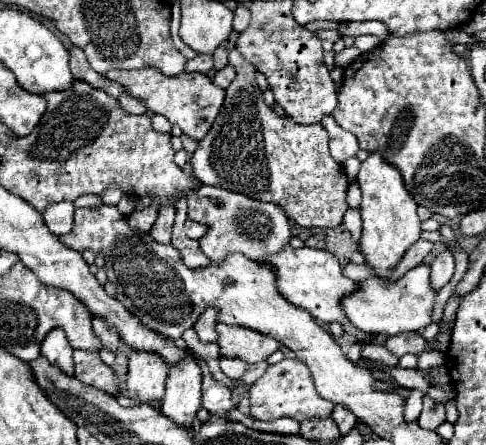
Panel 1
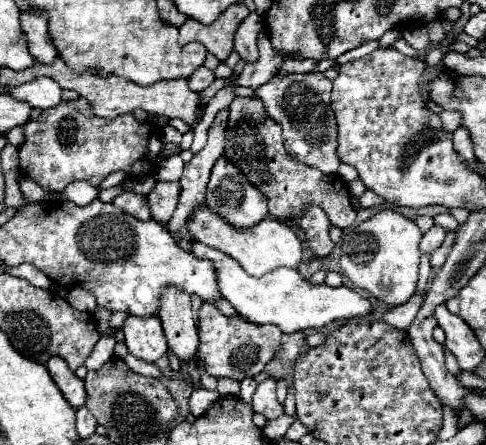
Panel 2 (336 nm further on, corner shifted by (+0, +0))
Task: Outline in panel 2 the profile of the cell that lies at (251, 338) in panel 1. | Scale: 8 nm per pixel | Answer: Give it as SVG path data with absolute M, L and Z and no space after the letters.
M202 303L198 311L198 335L200 345L194 359L210 369L210 375L214 377L230 377L242 381L246 377L258 375L274 357L280 347L282 331L276 325L252 325L240 317L226 317L212 303Z

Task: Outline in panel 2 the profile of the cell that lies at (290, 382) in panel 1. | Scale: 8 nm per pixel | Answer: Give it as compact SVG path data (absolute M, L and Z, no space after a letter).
M266 379L266 381L258 383L254 399L252 399L252 409L256 413L264 415L268 421L276 419L284 413L284 407L276 399L276 381L274 379Z

